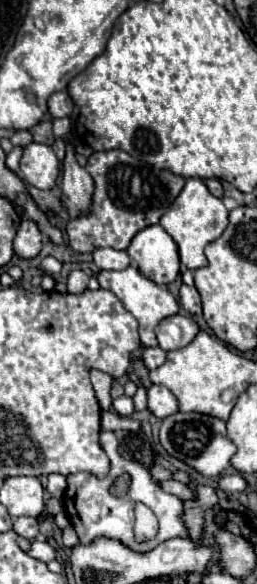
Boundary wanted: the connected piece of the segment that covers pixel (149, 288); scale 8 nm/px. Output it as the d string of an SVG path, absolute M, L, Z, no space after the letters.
M127 266L125 270L119 270L119 272L99 272L97 274L97 280L101 284L101 288L113 292L125 306L127 312L131 312L137 322L139 322L139 332L141 332L141 342L143 346L157 346L157 338L155 338L155 326L167 318L167 316L173 316L179 312L179 304L177 300L173 298L173 294L163 288L163 286L157 286L155 282L151 282L149 278L145 278L135 266Z

